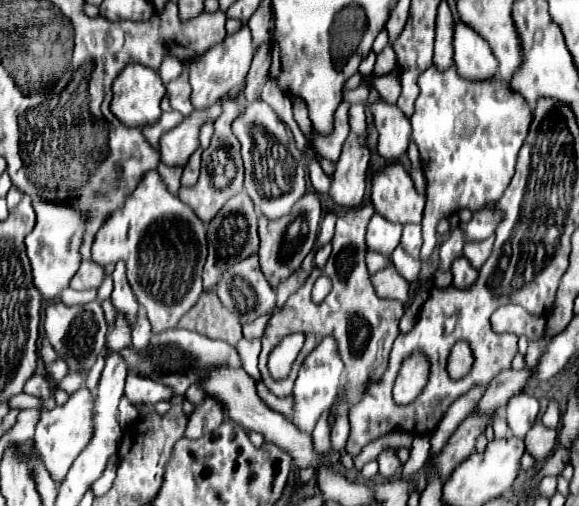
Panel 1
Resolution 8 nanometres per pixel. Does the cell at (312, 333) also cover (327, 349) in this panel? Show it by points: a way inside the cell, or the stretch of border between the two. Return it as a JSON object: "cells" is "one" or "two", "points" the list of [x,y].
{"cells":"two","points":[[307,356],[311,349],[314,349],[315,345],[318,345],[319,341],[323,340],[323,337],[330,335],[337,340],[343,361]]}

